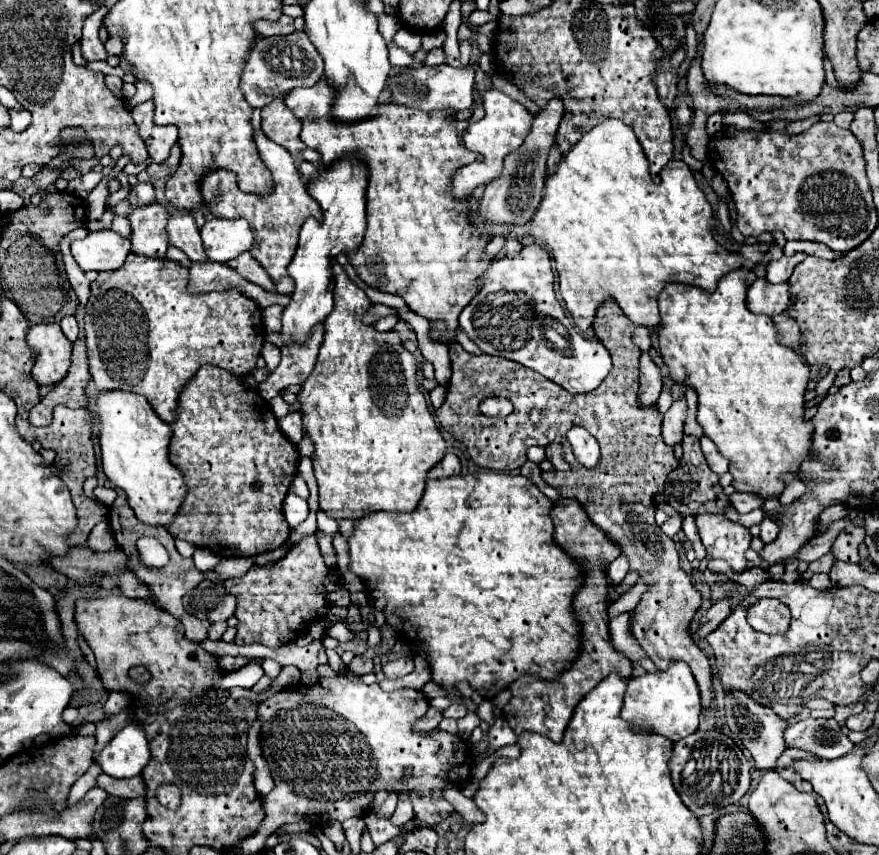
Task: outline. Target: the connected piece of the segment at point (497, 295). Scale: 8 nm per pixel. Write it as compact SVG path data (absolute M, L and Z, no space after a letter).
M530 244L524 246L516 256L512 258L500 258L492 262L490 270L484 272L480 278L480 290L474 294L470 304L460 312L460 328L468 334L468 338L490 356L502 356L514 362L520 362L522 366L528 366L536 372L540 372L544 378L556 382L558 386L566 388L572 394L586 394L602 384L602 380L610 372L610 354L604 348L604 344L598 338L582 336L572 320L566 316L560 300L554 292L554 274L550 266L548 252L538 246Z

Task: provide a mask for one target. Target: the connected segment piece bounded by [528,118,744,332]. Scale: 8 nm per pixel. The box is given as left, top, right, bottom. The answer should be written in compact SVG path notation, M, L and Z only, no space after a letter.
M604 118L602 124L598 124L596 128L588 130L558 162L556 170L548 170L546 174L546 184L544 184L544 196L542 196L542 202L534 214L534 218L530 220L530 236L536 240L536 242L542 242L544 248L548 252L552 252L552 258L556 260L556 270L558 270L558 276L560 276L560 294L566 302L566 308L568 312L572 314L576 326L582 330L582 332L588 332L590 326L592 326L592 320L594 320L594 312L596 308L600 306L600 302L606 298L606 296L612 296L618 306L622 308L622 312L634 320L634 324L644 324L644 326L652 326L656 328L660 324L660 314L658 314L658 304L656 304L656 298L660 294L660 290L664 288L666 282L684 282L684 284L692 284L692 286L702 286L704 290L714 290L714 286L718 284L718 280L728 274L730 270L742 266L742 258L730 254L726 248L722 248L710 228L714 224L714 214L712 214L712 206L708 204L708 200L704 198L702 190L698 188L690 168L684 164L683 160L671 159L661 172L660 184L654 184L650 174L648 174L648 162L646 162L646 156L640 148L640 142L636 140L634 132L630 126L626 126L624 122L620 122L618 118Z

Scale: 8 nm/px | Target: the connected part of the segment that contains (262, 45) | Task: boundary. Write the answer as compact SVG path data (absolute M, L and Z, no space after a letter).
M292 32L288 36L256 36L254 48L246 58L246 66L240 78L240 90L254 108L262 108L274 100L274 96L286 94L286 90L298 86L312 86L324 74L322 56L314 50L310 38L304 32Z

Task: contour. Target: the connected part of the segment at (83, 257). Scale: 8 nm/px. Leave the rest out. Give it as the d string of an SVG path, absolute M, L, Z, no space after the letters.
M114 230L88 232L86 238L72 242L72 256L76 264L88 270L116 270L130 254L130 240Z

